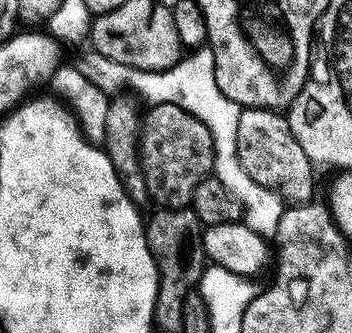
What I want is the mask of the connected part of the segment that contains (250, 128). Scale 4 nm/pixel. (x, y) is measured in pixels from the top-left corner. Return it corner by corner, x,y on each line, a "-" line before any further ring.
248,107
240,110
237,125
237,153
243,168
257,185
276,191
280,199
291,205
310,204
315,191
315,175
311,159
301,149
297,137
289,129
286,118
278,110

